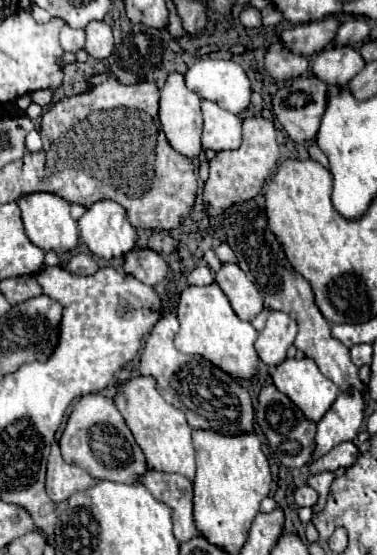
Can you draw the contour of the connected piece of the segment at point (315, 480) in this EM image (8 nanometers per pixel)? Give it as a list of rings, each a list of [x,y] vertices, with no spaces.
[[[322,471],[322,473],[316,473],[316,475],[312,475],[312,477],[308,479],[308,485],[318,491],[318,501],[316,501],[316,505],[312,507],[314,513],[320,513],[320,511],[324,509],[324,505],[326,505],[326,495],[328,495],[328,487],[332,485],[332,481],[334,481],[334,473],[332,473],[332,471]]]

